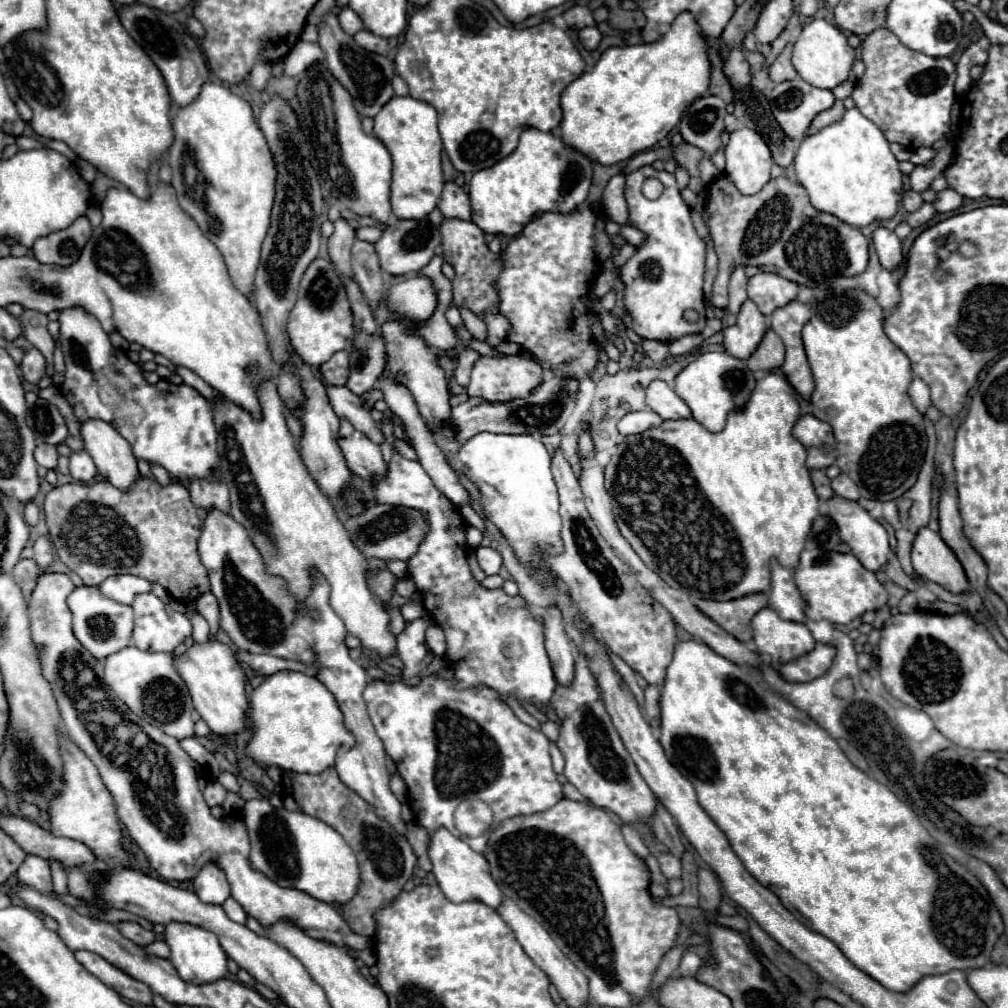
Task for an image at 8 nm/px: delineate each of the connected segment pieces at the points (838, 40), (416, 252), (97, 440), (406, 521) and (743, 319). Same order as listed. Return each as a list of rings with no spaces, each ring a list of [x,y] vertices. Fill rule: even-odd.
[[[811,19],[793,45],[793,67],[797,73],[813,87],[833,89],[849,77],[851,65],[855,61],[855,51],[847,45],[845,35],[825,19]]]
[[[397,219],[397,223],[389,225],[381,239],[375,243],[381,269],[391,275],[413,275],[419,273],[435,255],[437,245],[441,243],[439,227],[435,227],[429,219]]]
[[[101,419],[81,421],[81,437],[97,471],[119,489],[131,487],[139,477],[139,469],[127,439],[123,439],[111,423]]]
[[[369,505],[363,515],[347,519],[345,527],[349,531],[351,541],[365,557],[383,559],[383,561],[395,561],[395,559],[407,561],[411,559],[411,555],[415,555],[419,543],[423,541],[423,535],[427,533],[427,519],[423,519],[421,511],[409,507]]]
[[[747,299],[737,315],[737,323],[723,329],[723,347],[737,359],[749,359],[749,355],[763,339],[765,329],[767,317],[755,307],[755,303]]]

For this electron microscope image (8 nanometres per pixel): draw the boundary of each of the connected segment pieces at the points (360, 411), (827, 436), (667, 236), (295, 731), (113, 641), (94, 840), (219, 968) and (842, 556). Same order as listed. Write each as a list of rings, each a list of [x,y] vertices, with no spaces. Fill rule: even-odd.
[[[327,385],[327,397],[329,403],[333,407],[333,411],[341,417],[347,419],[357,431],[365,433],[373,443],[381,445],[385,441],[379,423],[375,423],[369,415],[367,409],[363,409],[363,403],[359,399],[359,395],[351,393],[347,387],[335,387],[335,385]]]
[[[803,415],[793,427],[795,439],[807,449],[807,467],[809,469],[827,469],[837,459],[837,443],[829,423],[813,415]]]
[[[651,165],[641,167],[627,175],[625,179],[625,199],[629,205],[629,225],[639,229],[645,239],[641,245],[635,247],[635,253],[627,259],[627,263],[619,269],[619,281],[623,283],[623,303],[627,313],[633,321],[633,331],[643,339],[657,339],[663,343],[671,343],[683,335],[689,333],[701,333],[705,327],[705,301],[703,301],[703,273],[705,273],[705,243],[697,235],[693,221],[691,221],[691,209],[685,205],[679,187],[675,183],[675,177],[667,171],[655,171]],[[647,177],[657,177],[663,183],[663,193],[659,199],[651,201],[645,199],[641,193],[641,185]],[[685,311],[697,311],[699,319],[695,323],[685,319]]]
[[[295,671],[269,675],[251,695],[251,719],[255,731],[245,753],[263,765],[277,765],[285,771],[323,773],[335,765],[337,751],[343,743],[347,743],[347,749],[355,745],[355,737],[345,729],[337,699],[311,675]]]
[[[77,587],[69,597],[67,605],[73,613],[73,633],[79,639],[79,643],[95,657],[105,659],[107,655],[127,647],[131,643],[131,631],[133,631],[133,609],[129,605],[115,603],[113,599],[107,599],[99,587]]]
[[[67,735],[61,737],[61,755],[65,763],[65,785],[61,793],[49,803],[51,815],[51,833],[59,837],[71,837],[83,841],[99,859],[109,861],[113,867],[123,867],[129,863],[131,855],[121,847],[121,827],[115,815],[115,803],[111,793],[105,789],[97,767],[79,751]]]
[[[171,921],[171,923],[165,925],[165,943],[171,949],[169,961],[173,963],[173,967],[177,969],[177,973],[183,981],[211,983],[211,981],[227,977],[227,973],[229,973],[227,971],[227,953],[219,945],[219,939],[215,937],[215,933],[211,933],[207,929],[201,929],[197,925]]]
[[[805,549],[799,557],[799,565],[793,571],[795,585],[807,603],[807,619],[829,621],[837,625],[847,625],[861,617],[865,611],[879,609],[887,605],[887,591],[877,581],[873,571],[867,571],[859,559],[851,553],[827,553],[821,549]]]

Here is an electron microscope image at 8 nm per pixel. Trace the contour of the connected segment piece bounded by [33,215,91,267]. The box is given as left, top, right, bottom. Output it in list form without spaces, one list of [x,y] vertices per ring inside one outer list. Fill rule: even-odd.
[[[81,215],[79,219],[75,219],[75,223],[71,223],[71,227],[39,237],[33,245],[35,259],[41,263],[67,267],[79,259],[89,237],[91,237],[91,223],[85,215]]]

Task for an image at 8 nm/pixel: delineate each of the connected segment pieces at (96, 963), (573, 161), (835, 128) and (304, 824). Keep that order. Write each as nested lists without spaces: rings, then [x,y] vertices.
[[[75,951],[75,957],[87,971],[91,971],[95,977],[99,977],[105,985],[115,989],[119,995],[123,995],[131,1001],[137,1001],[143,1007],[153,1005],[151,989],[145,983],[131,979],[125,971],[107,963],[101,955],[95,955],[91,951]]]
[[[525,129],[517,149],[499,163],[477,171],[469,181],[473,223],[487,235],[519,235],[531,219],[543,213],[571,213],[587,199],[593,161],[581,151],[567,147],[557,133]]]
[[[855,107],[847,109],[841,121],[805,137],[795,153],[793,167],[799,183],[811,197],[811,205],[853,227],[891,219],[897,213],[897,203],[903,195],[899,161],[893,157],[889,141],[879,127]]]
[[[251,799],[243,807],[243,823],[251,839],[249,863],[281,887],[305,891],[325,903],[347,903],[361,879],[357,857],[345,839],[327,823],[287,809],[275,809],[267,799]]]

